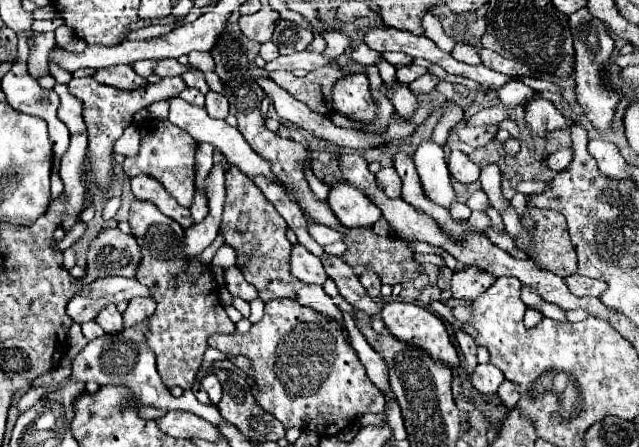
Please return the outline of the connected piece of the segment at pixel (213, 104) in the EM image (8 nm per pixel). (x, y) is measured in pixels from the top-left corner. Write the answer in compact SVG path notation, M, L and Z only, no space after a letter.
M215 91L207 93L205 109L207 109L209 117L213 117L213 119L225 119L229 115L229 103L227 103L227 99L223 95L215 93Z

